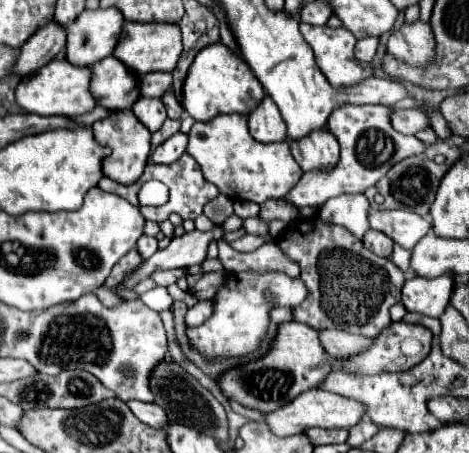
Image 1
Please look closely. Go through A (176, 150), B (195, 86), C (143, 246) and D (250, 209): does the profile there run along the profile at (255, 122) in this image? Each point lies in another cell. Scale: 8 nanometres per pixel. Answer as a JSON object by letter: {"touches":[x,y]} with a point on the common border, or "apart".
{"A":"apart","B":{"touches":[258,105]},"C":"apart","D":"apart"}

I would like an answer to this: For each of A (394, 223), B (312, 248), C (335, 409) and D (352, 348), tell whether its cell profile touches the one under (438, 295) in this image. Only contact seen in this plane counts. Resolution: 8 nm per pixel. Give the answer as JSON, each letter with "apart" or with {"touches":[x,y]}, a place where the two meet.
{"A":"apart","B":{"touches":[401,288]},"C":"apart","D":"apart"}

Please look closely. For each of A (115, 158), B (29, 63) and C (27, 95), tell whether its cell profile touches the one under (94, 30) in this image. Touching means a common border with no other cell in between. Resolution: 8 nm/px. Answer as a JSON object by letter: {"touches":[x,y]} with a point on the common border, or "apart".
{"A":"apart","B":{"touches":[65,38]},"C":{"touches":[77,64]}}

